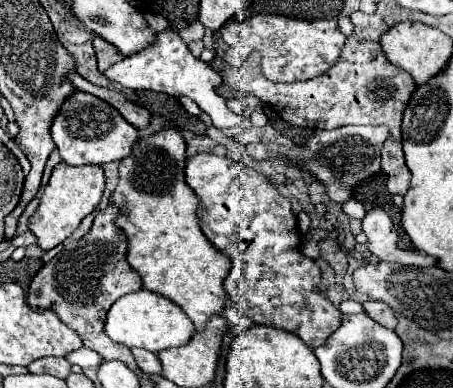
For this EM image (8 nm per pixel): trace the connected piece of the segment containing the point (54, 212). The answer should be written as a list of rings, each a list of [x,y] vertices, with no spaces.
[[[59,162],[53,168],[49,184],[43,190],[41,204],[29,218],[29,230],[37,236],[37,246],[41,250],[51,250],[69,238],[81,224],[81,220],[95,210],[105,190],[105,174],[101,166],[69,166]]]

